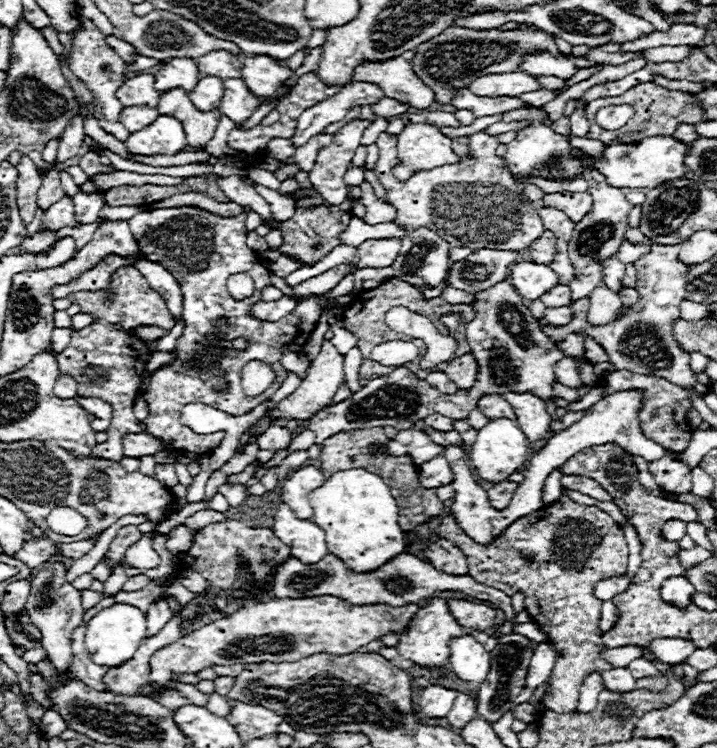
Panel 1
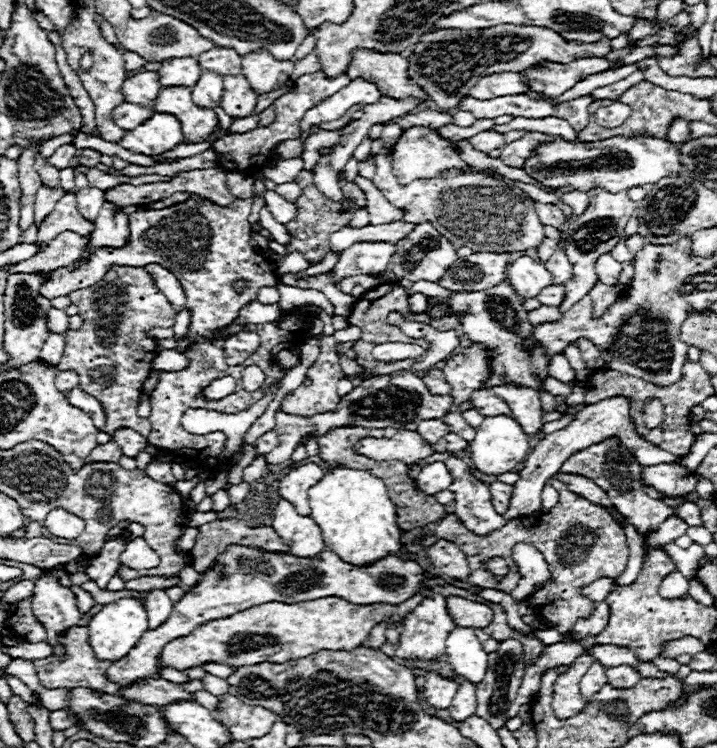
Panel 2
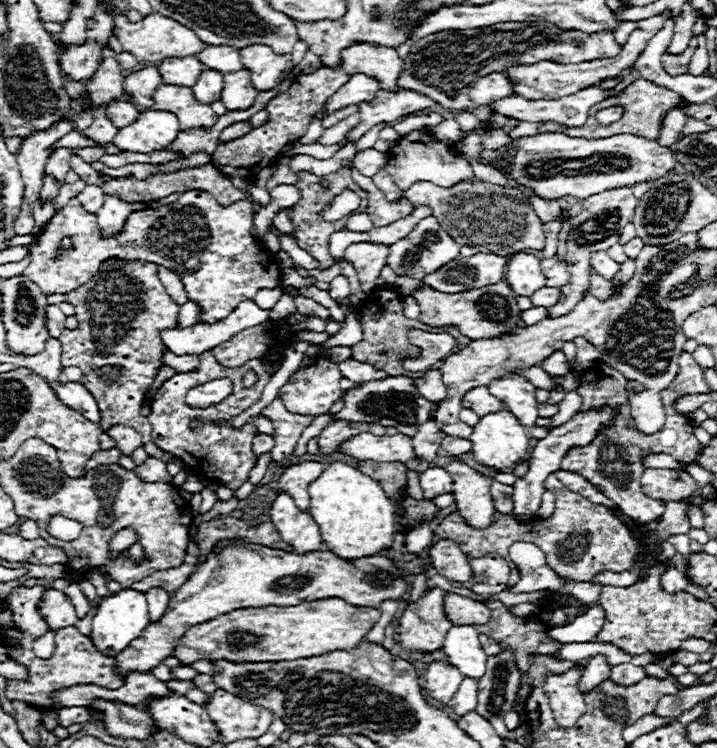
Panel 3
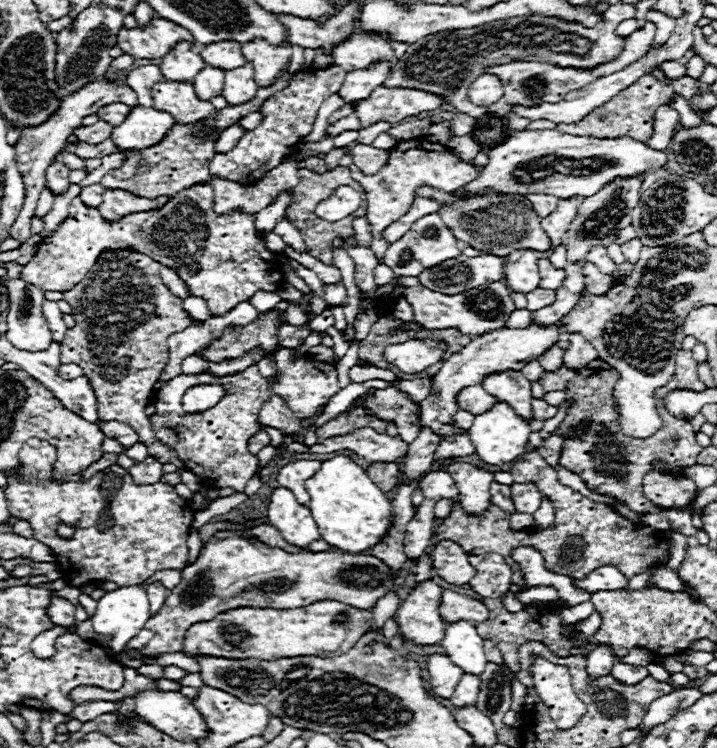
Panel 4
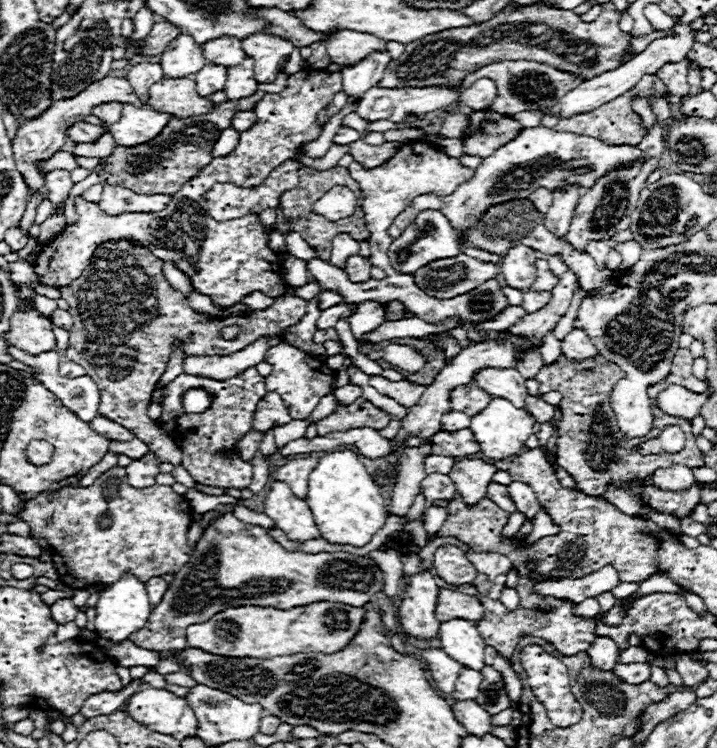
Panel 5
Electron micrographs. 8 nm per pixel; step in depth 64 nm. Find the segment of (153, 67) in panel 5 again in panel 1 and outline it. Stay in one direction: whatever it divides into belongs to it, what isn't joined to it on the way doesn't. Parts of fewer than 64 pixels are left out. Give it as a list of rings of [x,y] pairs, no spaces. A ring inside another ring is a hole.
[[[140,74],[124,80],[124,84],[118,88],[122,106],[158,106],[160,94],[154,90],[154,82],[156,80],[152,74]]]

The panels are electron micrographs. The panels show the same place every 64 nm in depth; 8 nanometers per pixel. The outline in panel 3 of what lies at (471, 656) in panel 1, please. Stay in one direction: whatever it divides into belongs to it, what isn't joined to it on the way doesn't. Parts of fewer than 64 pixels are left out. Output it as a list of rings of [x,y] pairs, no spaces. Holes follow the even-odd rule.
[[[452,626],[444,640],[444,652],[448,662],[468,678],[480,680],[486,672],[488,656],[478,640],[476,626]]]

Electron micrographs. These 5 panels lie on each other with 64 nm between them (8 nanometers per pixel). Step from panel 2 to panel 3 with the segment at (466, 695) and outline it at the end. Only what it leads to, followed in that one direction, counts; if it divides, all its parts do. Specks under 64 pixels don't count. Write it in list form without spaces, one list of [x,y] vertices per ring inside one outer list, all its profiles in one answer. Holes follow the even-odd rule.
[[[464,678],[458,692],[450,700],[450,708],[456,716],[468,714],[470,710],[476,710],[476,696],[478,696],[478,684],[474,678]]]

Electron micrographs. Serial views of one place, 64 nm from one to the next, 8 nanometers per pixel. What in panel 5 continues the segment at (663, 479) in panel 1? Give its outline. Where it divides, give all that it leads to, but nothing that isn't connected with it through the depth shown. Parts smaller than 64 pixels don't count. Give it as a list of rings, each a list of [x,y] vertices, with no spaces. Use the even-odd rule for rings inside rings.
[[[648,484],[644,489],[643,499],[655,512],[688,516],[694,510],[694,506],[700,502],[700,489],[693,485],[688,489],[670,491]]]

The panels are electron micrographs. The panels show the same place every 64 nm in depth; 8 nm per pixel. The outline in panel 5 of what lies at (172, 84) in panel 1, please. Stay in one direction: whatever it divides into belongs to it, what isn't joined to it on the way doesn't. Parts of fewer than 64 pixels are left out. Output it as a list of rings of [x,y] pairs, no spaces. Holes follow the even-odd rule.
[[[180,34],[180,38],[172,40],[162,54],[162,70],[166,78],[186,78],[202,70],[206,58],[202,56],[200,46],[194,42],[192,36]]]

